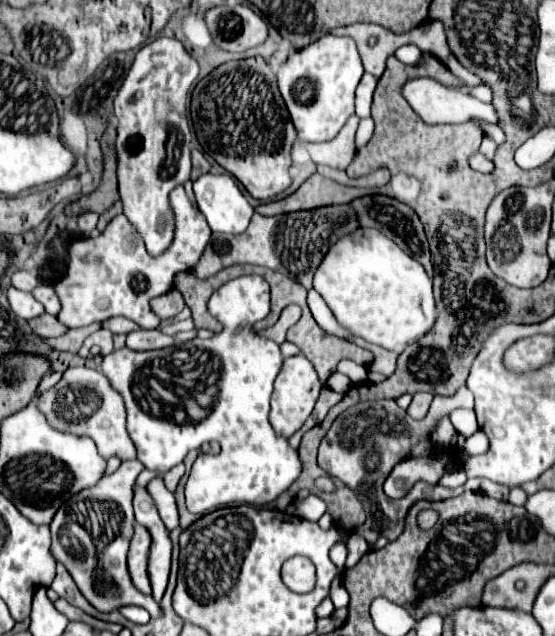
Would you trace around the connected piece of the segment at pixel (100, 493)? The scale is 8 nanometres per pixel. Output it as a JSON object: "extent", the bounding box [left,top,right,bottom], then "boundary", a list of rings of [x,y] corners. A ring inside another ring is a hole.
{"extent":[51,459,161,619],"boundary":[[[137,459],[123,461],[121,467],[113,475],[99,479],[97,485],[75,493],[67,503],[63,503],[51,521],[51,555],[67,567],[73,581],[77,583],[79,591],[95,609],[115,611],[123,605],[139,605],[139,607],[145,607],[153,619],[157,619],[157,617],[161,617],[161,605],[153,597],[147,597],[147,595],[135,591],[135,587],[127,575],[127,563],[125,563],[127,547],[129,547],[131,531],[133,531],[133,521],[135,521],[133,507],[131,507],[133,483],[141,471],[143,471],[143,463],[139,463]]]}

